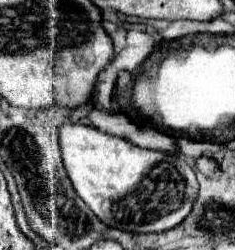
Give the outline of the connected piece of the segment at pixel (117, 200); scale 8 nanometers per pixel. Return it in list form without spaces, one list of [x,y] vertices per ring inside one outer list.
[[[74,122],[60,126],[58,140],[76,194],[104,224],[126,232],[162,232],[180,224],[192,210],[198,180],[184,158],[146,150],[94,126]]]

